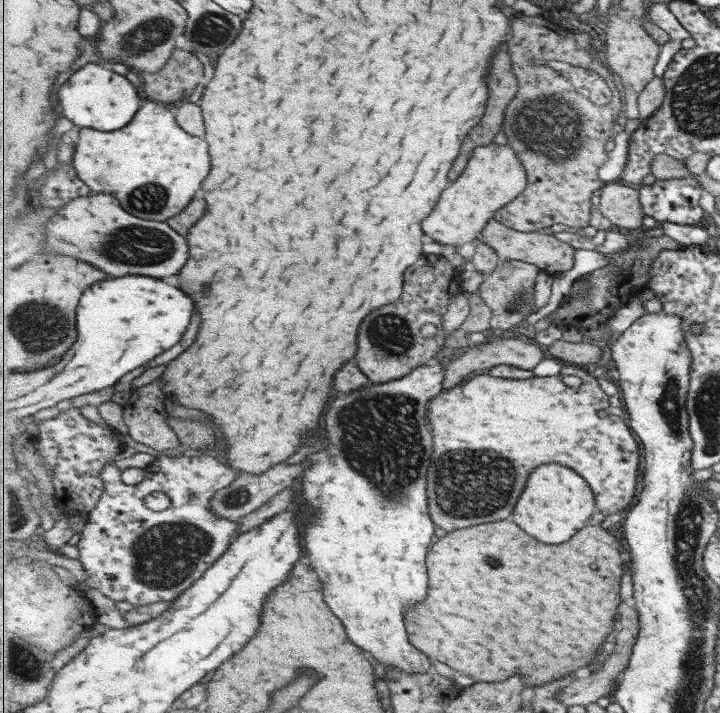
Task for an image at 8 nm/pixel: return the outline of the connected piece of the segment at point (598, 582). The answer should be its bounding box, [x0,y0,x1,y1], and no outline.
[405,519,625,684]

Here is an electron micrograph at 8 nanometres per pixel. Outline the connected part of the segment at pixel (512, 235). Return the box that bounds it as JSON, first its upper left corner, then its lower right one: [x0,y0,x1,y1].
[478,218,575,278]

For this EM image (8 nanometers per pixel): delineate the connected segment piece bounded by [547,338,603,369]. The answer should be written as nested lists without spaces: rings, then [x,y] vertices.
[[[561,338],[559,341],[554,342],[548,348],[548,355],[551,357],[557,357],[568,363],[575,363],[581,368],[591,369],[594,365],[601,360],[603,352],[601,348],[591,346],[591,344],[574,344],[564,341]]]

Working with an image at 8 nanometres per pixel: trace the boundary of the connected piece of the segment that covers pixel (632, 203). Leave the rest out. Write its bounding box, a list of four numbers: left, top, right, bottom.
[599,180,644,231]

